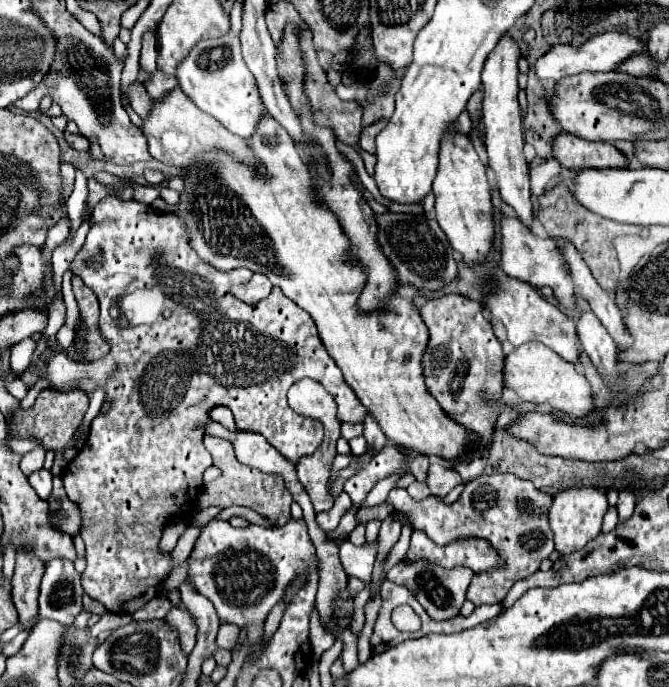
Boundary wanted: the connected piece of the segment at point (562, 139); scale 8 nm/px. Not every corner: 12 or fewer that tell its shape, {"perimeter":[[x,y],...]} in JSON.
{"perimeter":[[571,133],[553,139],[553,159],[567,169],[627,167],[613,145]]}

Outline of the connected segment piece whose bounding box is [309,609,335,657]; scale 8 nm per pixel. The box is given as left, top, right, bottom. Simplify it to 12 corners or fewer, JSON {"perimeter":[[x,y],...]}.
{"perimeter":[[317,609],[311,613],[311,649],[319,657],[333,647],[335,635],[321,627]]}

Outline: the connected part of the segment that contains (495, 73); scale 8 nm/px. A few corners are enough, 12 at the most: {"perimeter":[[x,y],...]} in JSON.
{"perimeter":[[503,35],[483,69],[489,167],[531,229],[535,205],[517,103],[519,45]]}

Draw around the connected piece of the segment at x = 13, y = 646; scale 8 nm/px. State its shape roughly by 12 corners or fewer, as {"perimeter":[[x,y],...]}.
{"perimeter":[[31,629],[21,631],[13,641],[3,647],[7,657],[15,655],[25,639],[29,637]]}

